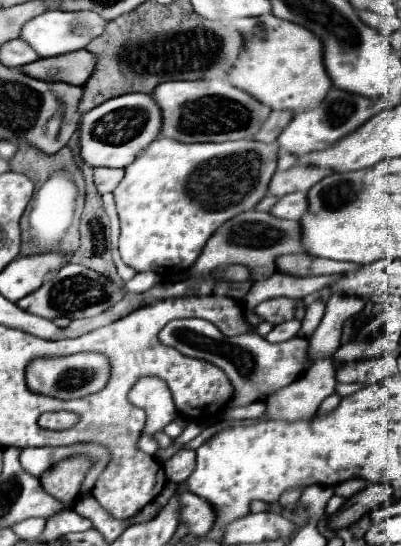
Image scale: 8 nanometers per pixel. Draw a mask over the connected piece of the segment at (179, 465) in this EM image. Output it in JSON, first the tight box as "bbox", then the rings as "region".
{"bbox":[165,449,195,483],"region":[[[181,449],[165,463],[167,479],[173,483],[185,481],[193,473],[193,469],[195,469],[195,451],[193,449]]]}

